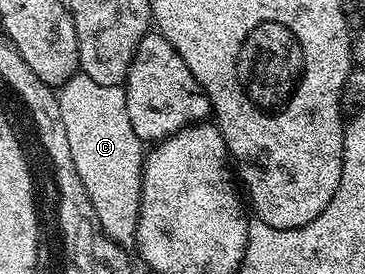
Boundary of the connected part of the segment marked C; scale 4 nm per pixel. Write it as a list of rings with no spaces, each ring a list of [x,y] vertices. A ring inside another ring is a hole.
[[[79,71],[57,90],[57,97],[64,131],[68,131],[68,147],[72,147],[72,163],[80,171],[84,191],[92,199],[98,222],[112,240],[123,247],[129,246],[138,231],[144,145],[132,131],[125,88],[96,83],[96,79]]]

